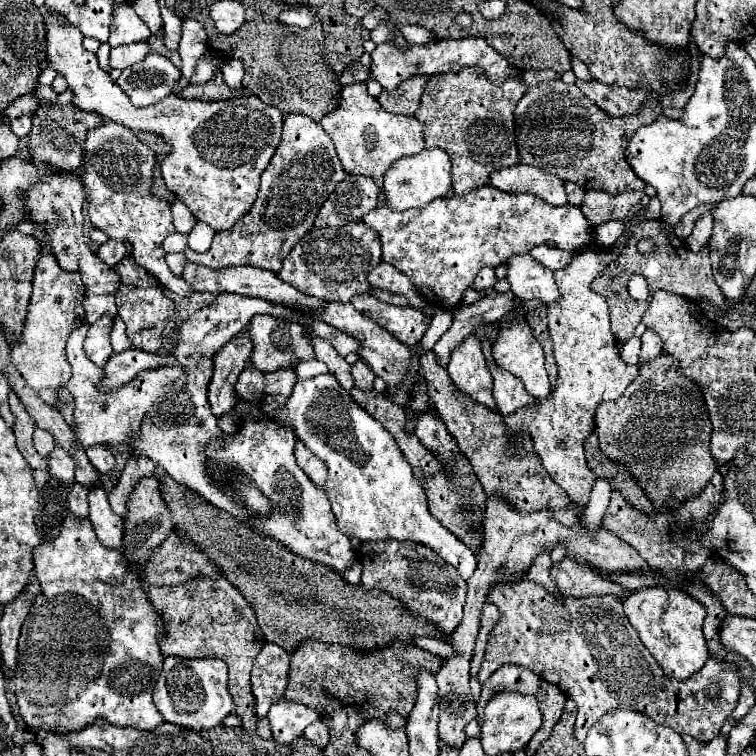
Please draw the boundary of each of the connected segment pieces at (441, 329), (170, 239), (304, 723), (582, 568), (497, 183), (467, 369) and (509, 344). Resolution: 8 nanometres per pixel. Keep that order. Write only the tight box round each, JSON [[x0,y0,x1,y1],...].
[[421,308,453,350],[163,232,187,252],[267,700,321,744],[551,556,631,600],[491,164,567,206],[447,336,497,410],[493,320,551,398]]

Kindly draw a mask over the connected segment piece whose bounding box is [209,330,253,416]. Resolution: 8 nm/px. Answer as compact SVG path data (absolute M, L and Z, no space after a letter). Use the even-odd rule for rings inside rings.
M241 330L215 354L213 378L209 384L209 404L215 416L227 414L235 406L235 382L241 370L245 368L247 358L251 356L253 342L249 330Z

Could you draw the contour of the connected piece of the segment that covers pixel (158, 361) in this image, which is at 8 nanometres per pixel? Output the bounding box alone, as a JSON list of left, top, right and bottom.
[103,348,179,390]

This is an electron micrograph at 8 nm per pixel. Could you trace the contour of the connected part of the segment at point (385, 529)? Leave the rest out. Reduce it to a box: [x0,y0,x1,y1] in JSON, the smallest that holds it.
[263,374,477,580]

